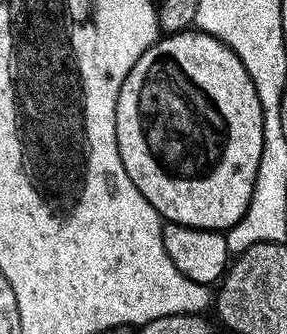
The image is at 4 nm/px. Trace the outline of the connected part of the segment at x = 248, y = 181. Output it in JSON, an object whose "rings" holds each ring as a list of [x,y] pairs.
{"rings":[[[190,28],[182,30],[180,34],[158,37],[152,46],[139,56],[135,68],[123,80],[121,91],[117,97],[117,115],[115,116],[115,132],[117,133],[117,147],[119,156],[123,160],[123,168],[127,176],[131,176],[131,184],[139,188],[139,192],[146,198],[165,222],[174,222],[180,226],[190,226],[196,230],[213,230],[228,232],[231,227],[239,224],[251,204],[251,192],[255,188],[255,176],[259,172],[259,156],[263,154],[263,112],[257,89],[253,84],[252,75],[245,69],[240,58],[233,53],[220,37],[213,38],[209,32],[198,32]]]}

